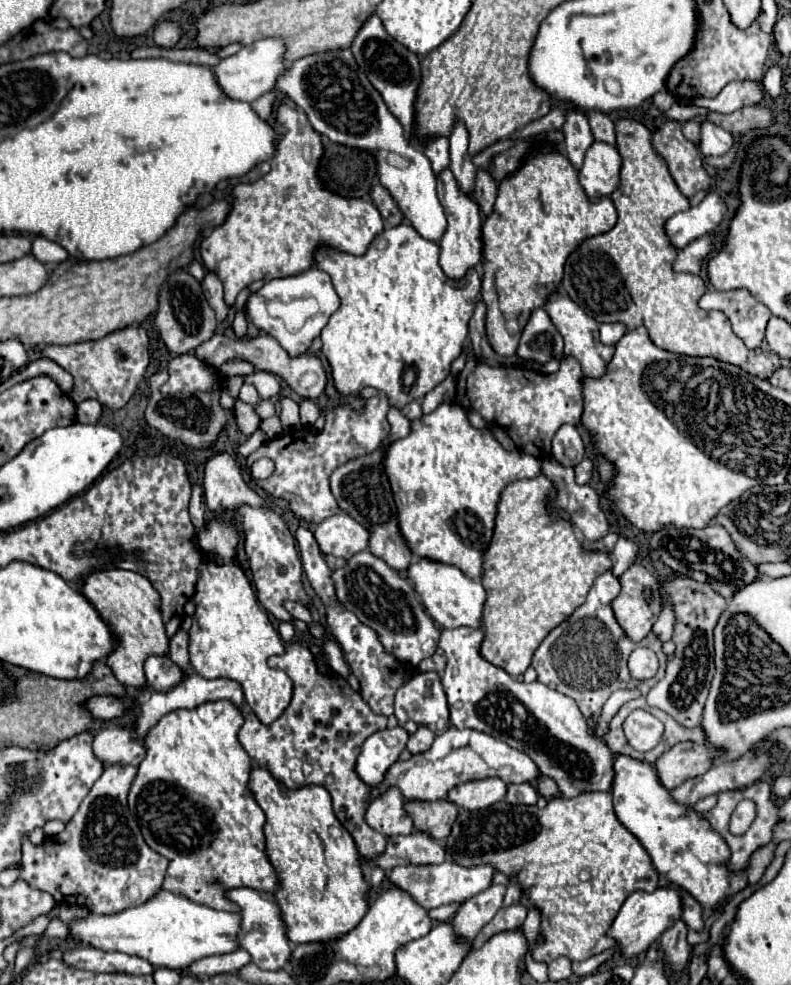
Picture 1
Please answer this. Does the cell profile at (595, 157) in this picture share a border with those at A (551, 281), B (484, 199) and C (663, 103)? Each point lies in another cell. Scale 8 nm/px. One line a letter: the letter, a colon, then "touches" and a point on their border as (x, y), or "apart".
A: touches (585, 193)
B: apart
C: apart

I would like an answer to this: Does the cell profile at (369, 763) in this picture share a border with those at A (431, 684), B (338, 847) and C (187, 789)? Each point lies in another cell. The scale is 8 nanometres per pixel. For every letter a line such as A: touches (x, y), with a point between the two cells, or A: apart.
A: touches (402, 727)
B: apart
C: apart

